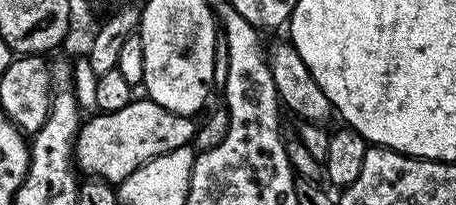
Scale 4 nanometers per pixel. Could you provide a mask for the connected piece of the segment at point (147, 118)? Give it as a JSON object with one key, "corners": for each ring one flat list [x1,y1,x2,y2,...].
{"corners":[[148,97,134,98,123,109,102,111,85,120,80,124,73,144,76,166,80,170,82,167,86,176,114,185,131,177,131,173,135,173,135,169,147,161,180,147,190,146,198,129,198,124,190,116,171,113]]}

